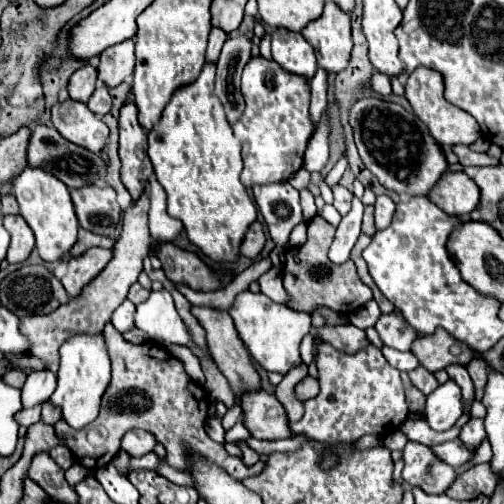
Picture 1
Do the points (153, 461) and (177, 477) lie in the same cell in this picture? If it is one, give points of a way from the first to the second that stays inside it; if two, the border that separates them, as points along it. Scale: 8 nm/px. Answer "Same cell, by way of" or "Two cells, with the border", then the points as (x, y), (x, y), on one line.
Two cells, with the border (157, 471), (160, 468), (160, 466), (162, 466), (162, 462), (164, 462), (165, 460)

